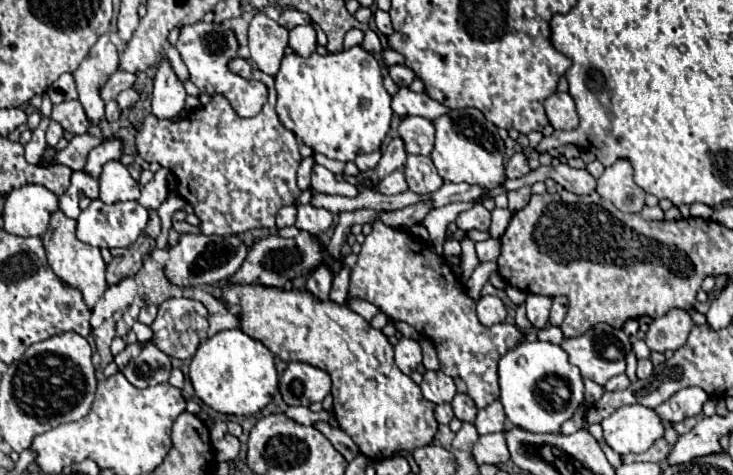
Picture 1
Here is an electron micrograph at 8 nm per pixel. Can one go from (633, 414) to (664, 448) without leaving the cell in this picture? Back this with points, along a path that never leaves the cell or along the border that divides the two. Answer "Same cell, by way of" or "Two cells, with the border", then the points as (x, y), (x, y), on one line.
Two cells, with the border (622, 456), (629, 455), (630, 453), (644, 453), (644, 451), (647, 451), (658, 439), (664, 437)

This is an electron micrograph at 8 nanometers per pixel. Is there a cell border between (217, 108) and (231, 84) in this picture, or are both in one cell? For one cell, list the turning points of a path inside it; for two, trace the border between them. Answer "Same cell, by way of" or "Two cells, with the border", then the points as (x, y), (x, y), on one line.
Two cells, with the border (211, 96), (214, 93), (220, 92), (228, 99), (234, 111), (240, 117), (244, 117)

